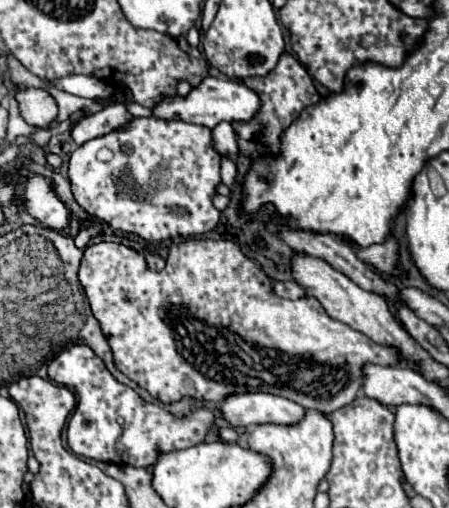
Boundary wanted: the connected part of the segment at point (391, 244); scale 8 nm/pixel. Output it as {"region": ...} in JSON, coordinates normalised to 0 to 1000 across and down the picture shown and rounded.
{"region":[[[869,467],[851,482],[833,482],[833,486],[815,486],[815,490],[788,486],[788,494],[811,518],[824,518],[824,522],[842,526],[851,537],[882,537],[886,474],[878,467]]]}

